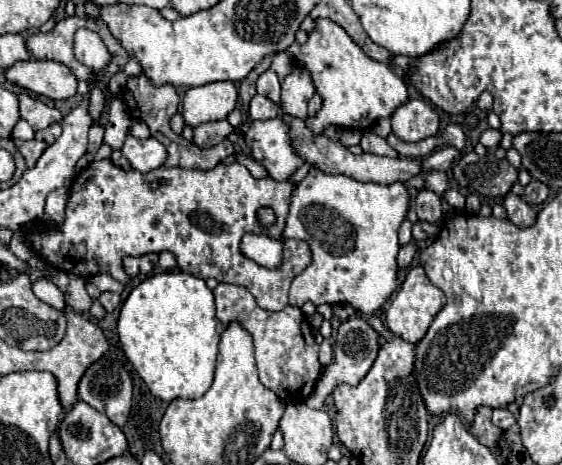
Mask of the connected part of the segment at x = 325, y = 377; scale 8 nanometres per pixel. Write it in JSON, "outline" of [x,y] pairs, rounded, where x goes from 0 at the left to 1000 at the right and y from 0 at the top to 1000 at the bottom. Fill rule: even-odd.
{"outline":[[[628,677],[617,690],[610,690],[607,703],[603,703],[603,712],[600,712],[600,733],[596,733],[596,746],[593,746],[596,781],[589,781],[589,785],[582,785],[575,794],[575,806],[568,811],[568,824],[560,828],[560,841],[557,841],[553,858],[546,858],[543,867],[550,875],[557,875],[557,880],[575,880],[578,854],[593,841],[596,828],[607,828],[607,824],[635,828],[653,806],[653,798],[664,789],[674,751],[678,751],[674,720],[671,720],[671,712],[657,695],[649,695],[646,682],[632,682]]]}

